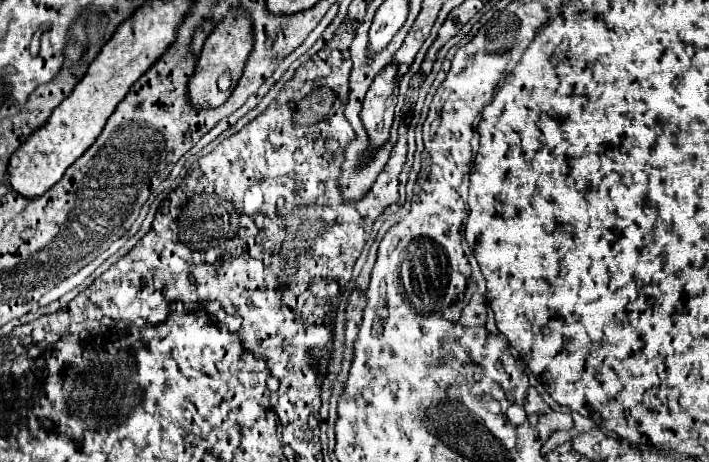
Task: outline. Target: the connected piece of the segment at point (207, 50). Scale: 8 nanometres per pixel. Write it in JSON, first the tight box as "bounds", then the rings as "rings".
{"bounds":[187,9,253,109],"rings":[[[237,9],[237,15],[227,15],[219,27],[213,29],[213,33],[207,37],[205,45],[203,45],[203,51],[199,55],[199,61],[197,61],[197,69],[195,69],[195,75],[191,77],[189,81],[189,91],[187,91],[187,99],[191,103],[191,107],[201,107],[201,109],[215,109],[219,107],[221,103],[225,103],[233,91],[233,85],[225,91],[219,89],[217,81],[223,73],[231,73],[231,81],[239,81],[241,77],[241,71],[243,71],[243,65],[251,53],[251,45],[253,45],[253,35],[251,35],[251,21],[249,17]]]}

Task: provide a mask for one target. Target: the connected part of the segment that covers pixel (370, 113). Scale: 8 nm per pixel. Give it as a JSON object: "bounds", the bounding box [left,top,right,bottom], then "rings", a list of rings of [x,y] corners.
{"bounds":[361,63,399,155],"rings":[[[389,63],[385,71],[381,71],[375,77],[363,101],[361,121],[371,139],[369,155],[375,153],[375,147],[383,147],[383,143],[387,143],[389,139],[389,129],[393,123],[393,109],[395,109],[397,93],[399,93],[395,75],[397,75],[397,67]]]}

